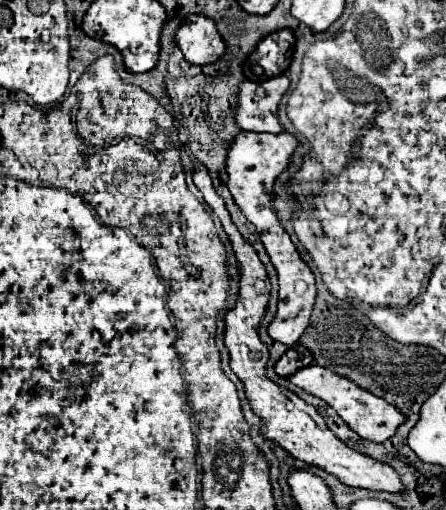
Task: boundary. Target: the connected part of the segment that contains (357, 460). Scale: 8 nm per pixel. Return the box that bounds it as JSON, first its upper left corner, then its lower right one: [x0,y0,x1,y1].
[193,161,405,493]

